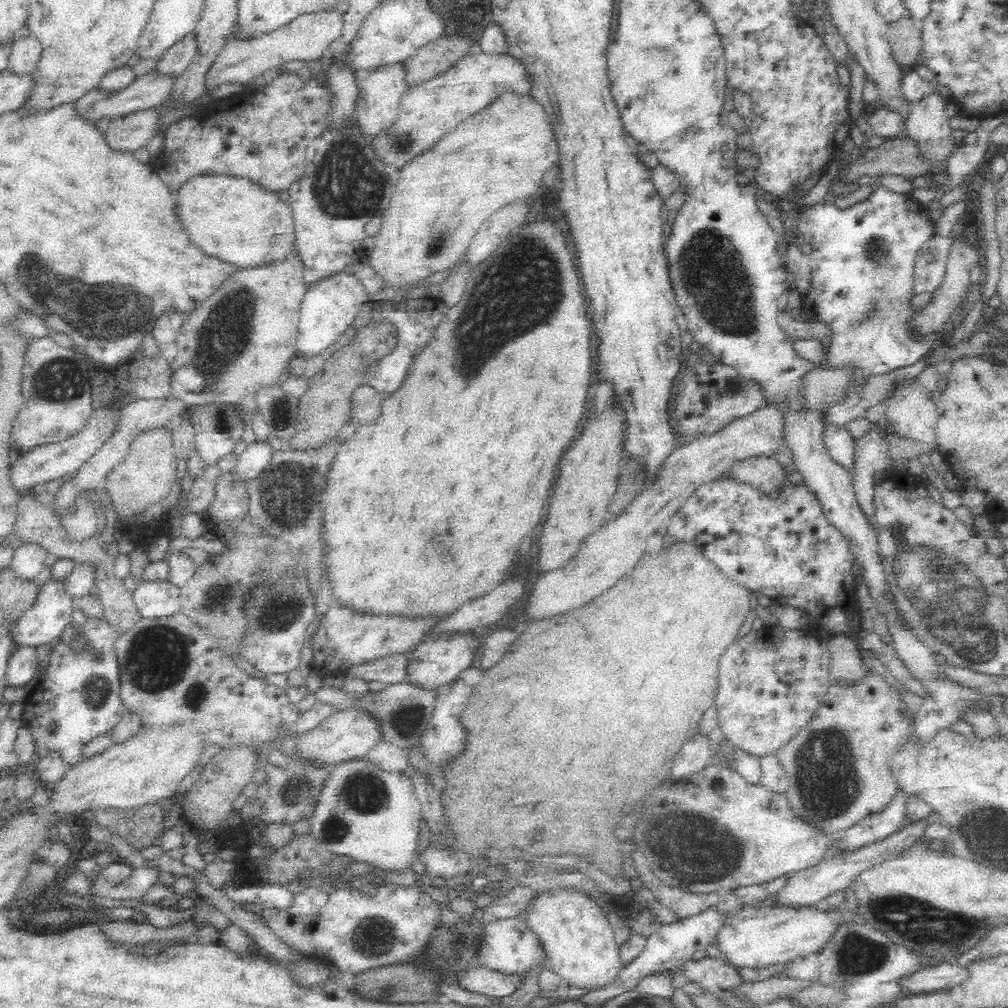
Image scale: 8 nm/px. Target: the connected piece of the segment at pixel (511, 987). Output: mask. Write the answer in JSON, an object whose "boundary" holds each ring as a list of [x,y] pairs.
{"boundary":[[[480,965],[474,968],[466,978],[462,978],[460,986],[485,995],[503,998],[508,994],[514,994],[520,988],[518,982],[512,982],[514,976],[508,978],[508,975]]]}

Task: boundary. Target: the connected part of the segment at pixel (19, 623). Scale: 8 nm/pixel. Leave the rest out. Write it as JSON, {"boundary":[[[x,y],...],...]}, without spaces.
{"boundary":[[[50,580],[41,587],[38,599],[32,605],[27,613],[24,613],[16,620],[16,626],[11,630],[15,648],[38,648],[46,647],[48,644],[54,644],[58,637],[64,632],[64,629],[72,624],[71,605],[72,598],[65,594],[61,587],[61,581]]]}

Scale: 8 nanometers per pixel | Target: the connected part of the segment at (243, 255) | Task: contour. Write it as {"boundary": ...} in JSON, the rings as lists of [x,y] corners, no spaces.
{"boundary":[[[196,173],[186,178],[178,190],[172,192],[174,218],[184,232],[186,240],[198,248],[202,254],[218,258],[234,266],[256,266],[264,260],[279,259],[295,247],[295,234],[292,228],[292,212],[282,202],[278,193],[272,193],[258,184],[236,176],[220,176],[220,173]]]}

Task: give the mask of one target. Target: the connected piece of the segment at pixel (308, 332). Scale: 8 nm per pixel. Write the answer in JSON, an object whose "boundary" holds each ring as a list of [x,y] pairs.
{"boundary":[[[340,271],[320,277],[310,283],[301,300],[301,310],[297,321],[296,348],[298,353],[316,354],[326,347],[341,340],[364,302],[369,299],[369,292],[364,283],[353,271]]]}

